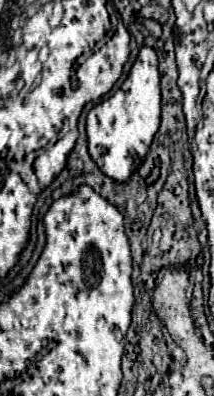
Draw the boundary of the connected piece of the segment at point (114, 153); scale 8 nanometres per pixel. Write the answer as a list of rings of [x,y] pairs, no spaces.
[[[143,47],[121,89],[117,89],[111,97],[97,103],[87,115],[89,155],[103,175],[111,177],[117,183],[125,183],[133,175],[133,171],[145,159],[153,135],[159,129],[159,113],[161,91],[157,53],[151,47]]]

